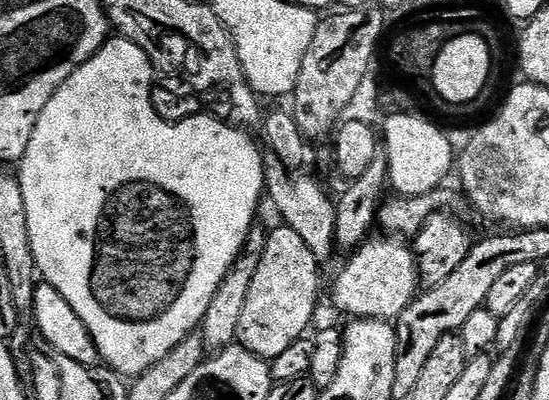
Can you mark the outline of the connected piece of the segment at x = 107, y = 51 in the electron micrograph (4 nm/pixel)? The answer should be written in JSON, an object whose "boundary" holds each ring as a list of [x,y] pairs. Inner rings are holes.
{"boundary":[[[123,38],[107,39],[106,45],[92,58],[88,58],[88,62],[84,62],[84,66],[75,70],[63,82],[60,90],[56,90],[56,94],[52,94],[48,106],[44,106],[44,110],[38,116],[36,130],[32,130],[32,142],[28,142],[28,150],[20,161],[24,207],[28,210],[28,238],[32,238],[32,254],[38,263],[41,279],[45,283],[57,286],[60,294],[64,294],[68,298],[68,306],[72,306],[72,310],[76,310],[76,314],[80,314],[84,326],[88,326],[94,344],[98,348],[99,357],[104,361],[105,367],[117,372],[123,378],[133,378],[144,370],[156,366],[156,362],[160,362],[160,358],[164,358],[164,354],[172,354],[172,350],[176,350],[176,346],[180,346],[180,342],[184,342],[184,338],[188,338],[201,325],[204,310],[208,310],[208,302],[212,302],[212,294],[216,294],[216,290],[220,290],[220,282],[224,282],[224,278],[230,272],[230,267],[234,265],[236,258],[242,253],[242,248],[246,245],[250,229],[255,227],[254,215],[258,212],[258,203],[264,200],[266,187],[263,149],[261,147],[258,149],[254,145],[253,138],[250,137],[253,135],[247,134],[243,129],[237,126],[235,128],[222,128],[222,124],[214,124],[214,120],[190,120],[190,124],[181,124],[178,128],[166,128],[166,124],[154,120],[154,112],[150,112],[150,104],[146,104],[146,59],[148,59],[148,54],[144,54],[144,50],[140,50],[140,46],[136,46],[134,42]]]}

